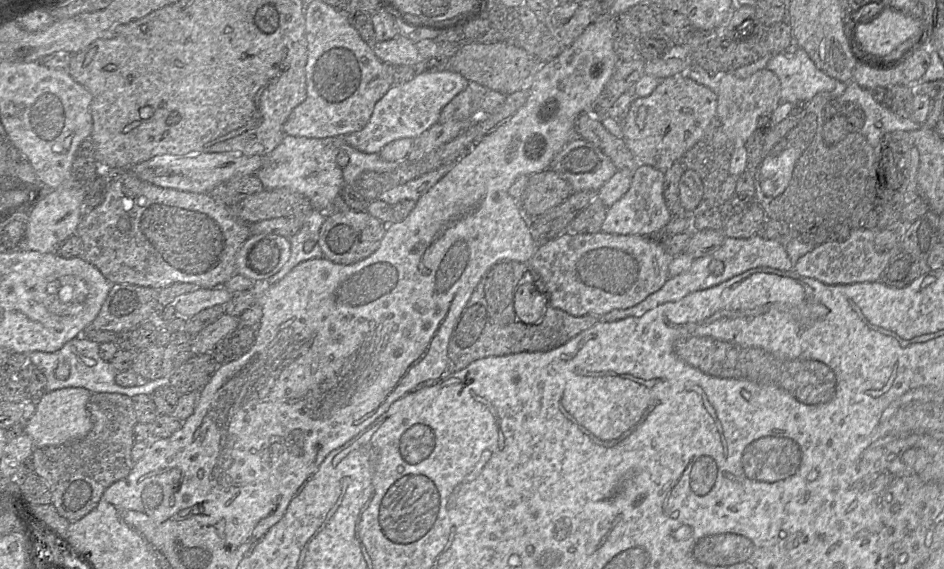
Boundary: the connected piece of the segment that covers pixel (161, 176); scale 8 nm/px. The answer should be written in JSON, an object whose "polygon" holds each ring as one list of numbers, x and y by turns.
{"polygon":[[196,153,186,156,158,155,129,167,136,176,163,188,195,193,209,193,218,184,236,176,255,174,263,166,263,156,245,156,236,153]]}

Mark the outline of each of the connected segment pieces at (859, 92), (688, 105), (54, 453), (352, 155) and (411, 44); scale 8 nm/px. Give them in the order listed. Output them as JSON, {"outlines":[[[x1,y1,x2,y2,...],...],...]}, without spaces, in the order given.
{"outlines":[[[856,82,847,84,843,94,832,99,852,102,860,106,865,114,865,122,860,133,868,143,877,148,885,135,894,131,918,130,922,124,913,119,913,105,910,117,902,117,885,104,877,102,870,91]],[[686,74,668,77,660,80,649,96,633,99,622,122,622,138,638,164,649,165,665,172,703,137,710,123,717,118,717,105,717,95]],[[93,393,87,403,87,409,92,428,83,439,58,446,37,447,32,454,34,472,47,482,52,495,52,504,69,522,76,522,94,510,105,490,113,483,127,477,134,465,131,450,135,443,133,430,137,418,132,398,118,393]],[[339,139,340,151,349,156,349,163,342,169,345,186,356,188,359,176,367,171,385,173,393,171,399,162,389,162,381,158,379,153,363,153]],[[405,33,389,40,376,41,372,51,378,59,389,65,413,66,421,60,415,42]]]}

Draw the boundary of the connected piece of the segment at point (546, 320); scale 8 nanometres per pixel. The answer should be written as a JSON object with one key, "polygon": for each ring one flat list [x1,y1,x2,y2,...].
{"polygon":[[498,261,481,278,453,331,446,373,455,373,487,356,549,351,598,323,600,316,573,316,552,307,538,274,529,263]]}

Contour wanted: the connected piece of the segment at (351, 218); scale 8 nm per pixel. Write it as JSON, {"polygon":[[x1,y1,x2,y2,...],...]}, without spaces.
{"polygon":[[351,209,335,210,327,213,319,233,318,244,324,258,336,264,349,265,357,263,373,254,380,246,387,224,367,212]]}

